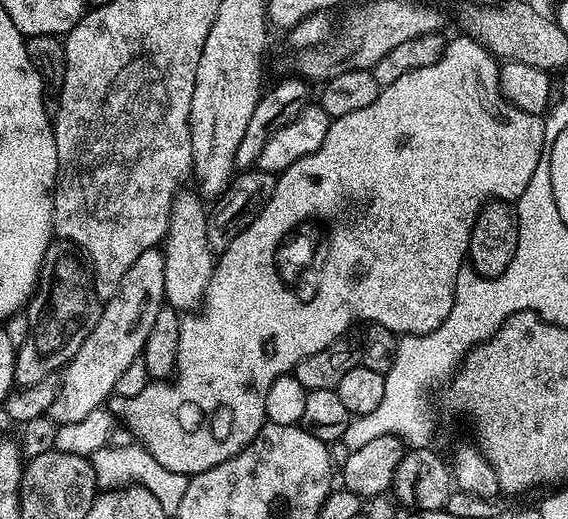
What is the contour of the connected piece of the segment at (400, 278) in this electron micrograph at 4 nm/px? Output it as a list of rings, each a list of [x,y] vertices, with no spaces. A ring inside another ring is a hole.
[[[456,35],[455,41],[448,43],[443,49],[443,56],[433,66],[421,66],[421,70],[413,70],[409,74],[401,74],[401,78],[392,84],[382,85],[379,89],[379,96],[370,104],[365,106],[365,110],[353,110],[353,114],[345,114],[344,116],[336,116],[332,119],[329,130],[325,134],[325,142],[321,142],[321,146],[313,154],[303,156],[297,162],[293,162],[293,166],[289,166],[283,172],[278,173],[275,181],[275,193],[273,198],[269,198],[269,202],[259,211],[259,216],[243,231],[237,234],[237,238],[233,238],[233,242],[229,242],[229,246],[224,252],[218,253],[215,269],[211,272],[211,277],[207,283],[207,289],[203,291],[201,307],[192,311],[190,314],[184,315],[179,321],[179,341],[177,342],[177,362],[173,379],[170,382],[148,382],[139,394],[129,397],[127,400],[118,400],[115,408],[110,412],[116,421],[119,420],[132,432],[134,439],[143,446],[162,466],[168,470],[176,471],[177,474],[185,475],[188,478],[195,476],[198,472],[209,470],[213,466],[217,466],[221,462],[225,462],[229,457],[235,456],[245,445],[251,444],[253,438],[261,429],[267,420],[266,416],[266,395],[269,394],[270,387],[279,376],[285,376],[294,373],[296,364],[299,364],[305,358],[309,358],[309,354],[317,354],[317,350],[325,350],[325,346],[329,346],[334,340],[346,337],[347,327],[354,322],[355,319],[367,320],[371,324],[384,324],[389,330],[393,330],[396,334],[410,334],[413,336],[424,336],[427,332],[437,330],[437,326],[441,326],[441,322],[445,322],[445,318],[449,318],[449,310],[453,310],[453,302],[455,301],[455,283],[459,277],[459,272],[465,267],[465,261],[468,259],[471,250],[471,231],[475,225],[477,214],[482,210],[484,204],[490,198],[506,198],[508,201],[518,201],[521,194],[525,194],[525,186],[529,186],[529,178],[533,178],[533,170],[537,170],[537,162],[541,158],[541,154],[545,151],[545,141],[548,139],[549,132],[545,127],[543,116],[534,116],[528,112],[522,112],[519,108],[513,107],[511,103],[503,96],[503,91],[499,89],[499,70],[500,65],[497,63],[496,57],[492,56],[478,44],[475,40],[470,40],[468,36]]]

